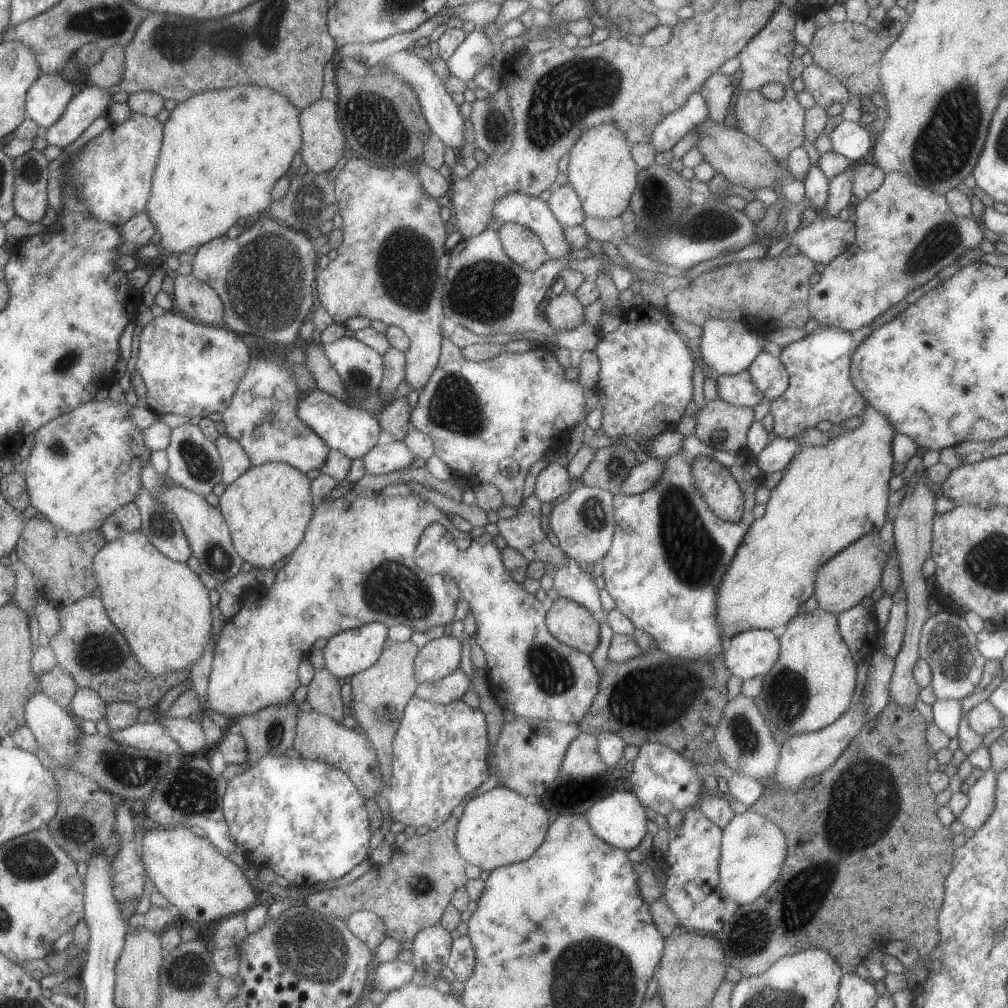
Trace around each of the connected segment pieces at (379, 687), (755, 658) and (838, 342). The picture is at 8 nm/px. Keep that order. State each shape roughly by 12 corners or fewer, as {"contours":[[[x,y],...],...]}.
{"contours":[[[387,639],[374,666],[352,676],[351,716],[372,742],[384,780],[415,696],[410,640]],[[768,629],[732,636],[722,652],[732,676],[766,676],[779,658]],[[819,327],[783,348],[769,426],[796,438],[862,417],[852,354],[874,330]]]}

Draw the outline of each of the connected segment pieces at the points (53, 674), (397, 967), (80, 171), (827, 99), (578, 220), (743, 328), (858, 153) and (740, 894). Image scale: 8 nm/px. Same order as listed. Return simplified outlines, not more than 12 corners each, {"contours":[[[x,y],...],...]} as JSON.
{"contours":[[[57,665],[38,679],[39,690],[68,709],[78,688]],[[400,960],[380,963],[372,981],[383,993],[412,980],[417,967]],[[132,112],[55,173],[94,220],[146,211],[163,125]],[[814,63],[801,77],[817,105],[850,107],[847,87]],[[569,183],[559,184],[547,204],[562,227],[587,218]],[[708,318],[702,358],[715,375],[747,370],[764,351],[746,322]],[[855,116],[829,138],[852,164],[869,158],[874,137]],[[751,811],[723,829],[722,894],[742,906],[780,876],[786,835]]]}

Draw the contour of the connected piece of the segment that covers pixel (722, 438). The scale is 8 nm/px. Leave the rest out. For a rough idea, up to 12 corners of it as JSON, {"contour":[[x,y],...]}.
{"contour":[[710,400],[696,436],[723,452],[747,449],[752,407]]}

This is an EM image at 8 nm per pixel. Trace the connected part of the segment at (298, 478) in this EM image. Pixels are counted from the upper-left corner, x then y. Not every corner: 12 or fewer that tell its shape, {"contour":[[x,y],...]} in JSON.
{"contour":[[253,465],[219,510],[263,570],[294,553],[315,504],[307,474]]}

